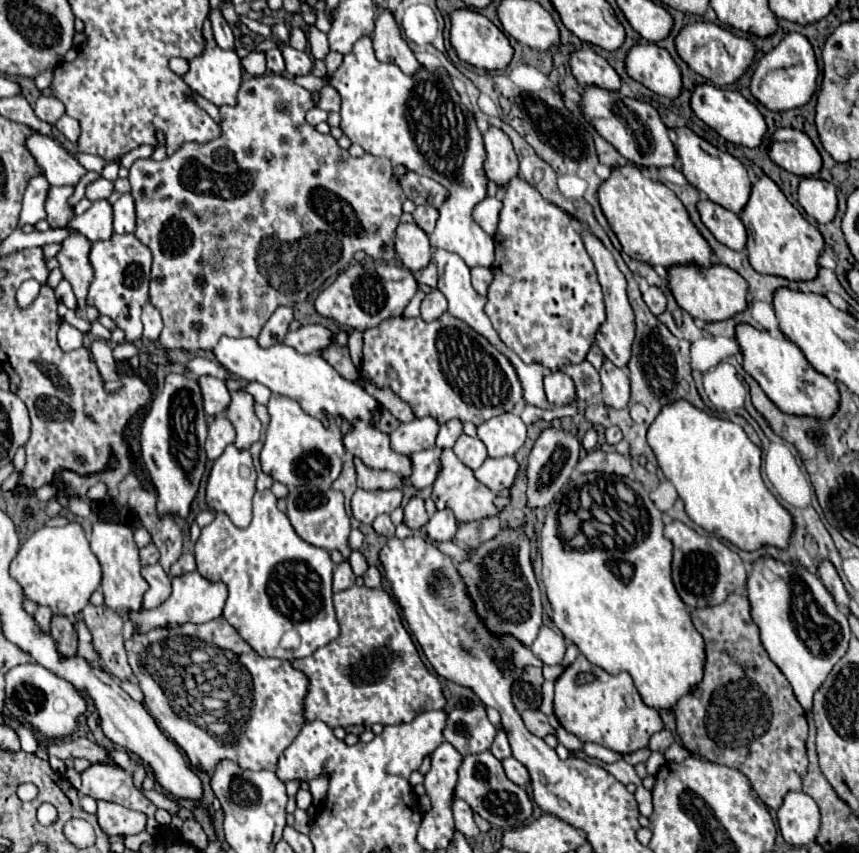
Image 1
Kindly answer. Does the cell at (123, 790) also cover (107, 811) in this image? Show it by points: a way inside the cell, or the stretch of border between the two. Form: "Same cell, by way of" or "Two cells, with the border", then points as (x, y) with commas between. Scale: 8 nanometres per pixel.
Two cells, with the border (97, 801), (115, 802), (130, 810), (144, 812), (148, 817), (146, 831)

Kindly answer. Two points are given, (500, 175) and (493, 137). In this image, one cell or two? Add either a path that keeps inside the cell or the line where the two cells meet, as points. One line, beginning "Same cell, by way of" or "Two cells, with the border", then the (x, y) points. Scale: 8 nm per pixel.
Same cell, by way of (501, 157)

